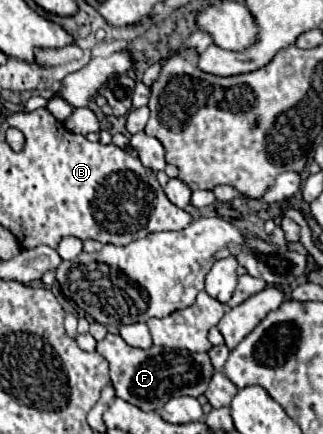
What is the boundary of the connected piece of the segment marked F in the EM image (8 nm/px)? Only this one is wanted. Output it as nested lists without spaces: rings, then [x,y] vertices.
[[[106,334],[106,338],[98,342],[96,350],[110,362],[110,378],[116,388],[116,396],[146,412],[160,410],[174,396],[198,398],[200,394],[204,394],[210,382],[210,374],[214,374],[212,362],[206,354],[192,354],[188,350],[162,346],[140,350],[128,346],[118,334]]]

